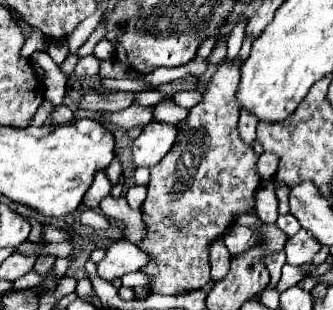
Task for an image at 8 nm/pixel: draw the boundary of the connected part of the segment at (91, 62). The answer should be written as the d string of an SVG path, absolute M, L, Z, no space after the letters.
M85 56L85 58L79 58L73 74L79 76L79 78L91 78L91 76L97 74L97 70L99 70L97 58L95 56Z

